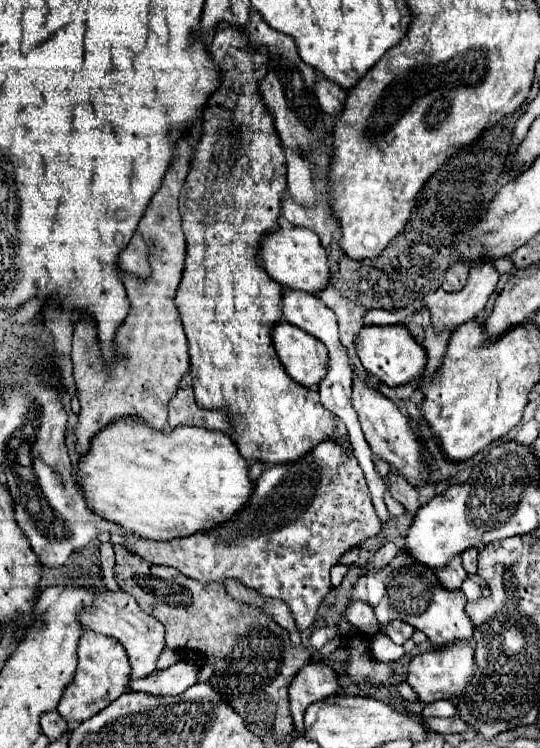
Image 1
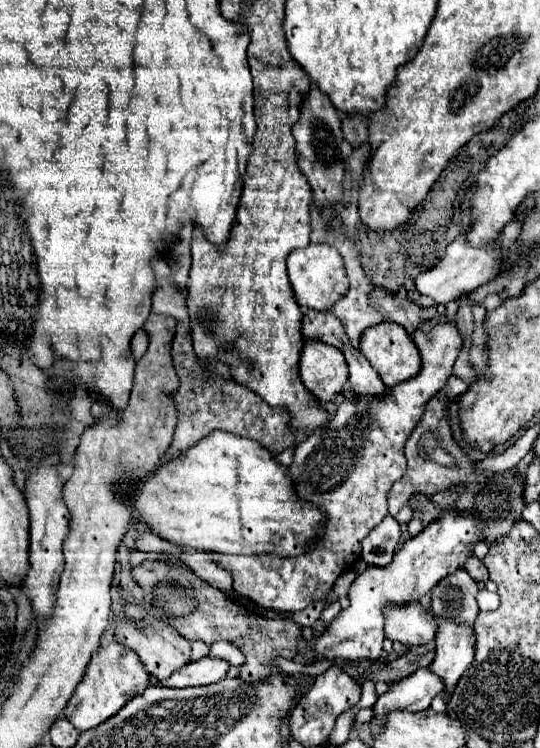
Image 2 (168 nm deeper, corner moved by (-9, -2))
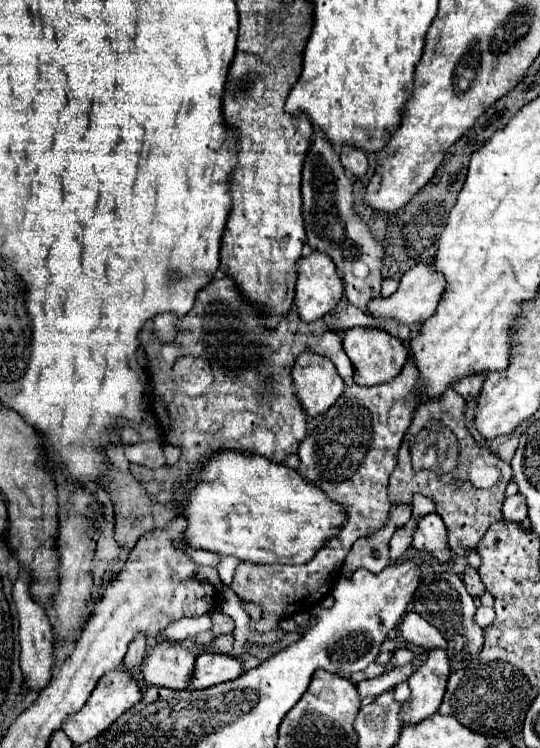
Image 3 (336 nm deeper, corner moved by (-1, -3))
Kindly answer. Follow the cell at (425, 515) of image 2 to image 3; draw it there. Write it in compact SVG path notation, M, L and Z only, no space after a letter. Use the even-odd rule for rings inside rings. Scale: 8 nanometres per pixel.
M437 513L419 519L419 527L413 533L413 547L431 553L441 565L453 565L453 553L447 545L447 529Z

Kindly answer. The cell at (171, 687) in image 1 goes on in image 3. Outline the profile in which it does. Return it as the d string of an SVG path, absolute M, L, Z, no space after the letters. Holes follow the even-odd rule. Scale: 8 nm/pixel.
M203 653L195 661L195 675L189 689L207 689L237 679L243 673L243 661L223 653Z

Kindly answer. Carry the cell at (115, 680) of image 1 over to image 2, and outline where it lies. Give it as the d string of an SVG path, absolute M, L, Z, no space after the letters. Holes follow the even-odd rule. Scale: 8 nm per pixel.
M115 640L105 642L93 654L93 658L91 658L91 662L87 666L87 672L85 672L81 684L77 686L77 690L71 696L67 708L63 710L63 716L79 732L91 730L91 728L99 726L101 722L105 722L107 718L111 718L113 714L117 714L125 706L125 702L129 698L133 698L135 694L141 694L147 686L149 686L149 674L143 668L143 664L137 658L137 654L133 650L129 650L127 646L121 646Z

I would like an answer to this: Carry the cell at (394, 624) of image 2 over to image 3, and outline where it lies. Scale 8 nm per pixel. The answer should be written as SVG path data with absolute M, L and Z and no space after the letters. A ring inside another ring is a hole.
M407 613L401 623L401 635L405 641L411 641L415 645L421 645L423 649L445 649L443 635L429 625L425 619L421 619L417 613Z

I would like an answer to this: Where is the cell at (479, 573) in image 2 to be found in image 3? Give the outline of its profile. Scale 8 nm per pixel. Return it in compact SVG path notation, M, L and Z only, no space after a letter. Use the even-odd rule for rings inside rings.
M467 567L465 569L463 583L465 583L465 587L467 587L467 591L469 591L469 595L473 599L479 599L485 593L485 585L481 583L481 577L479 577L479 573L473 567Z

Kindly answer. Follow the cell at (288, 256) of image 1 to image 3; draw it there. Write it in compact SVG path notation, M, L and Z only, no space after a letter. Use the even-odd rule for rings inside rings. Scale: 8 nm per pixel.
M311 253L299 261L295 305L305 323L323 319L343 299L343 281L325 253Z

